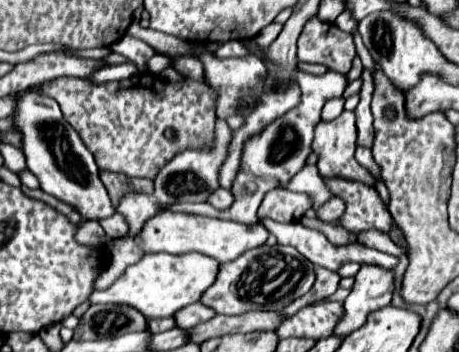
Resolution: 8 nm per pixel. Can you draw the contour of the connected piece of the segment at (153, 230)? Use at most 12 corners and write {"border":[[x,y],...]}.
{"border":[[158,212],[108,244],[108,288],[148,252],[230,262],[268,238],[262,224]]}

